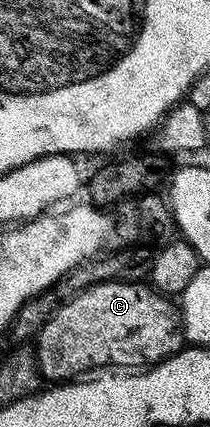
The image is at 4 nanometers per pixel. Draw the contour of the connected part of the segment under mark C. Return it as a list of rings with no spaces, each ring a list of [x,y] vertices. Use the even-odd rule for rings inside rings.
[[[137,280],[100,282],[88,286],[69,301],[63,301],[37,333],[36,343],[37,369],[50,383],[65,383],[79,375],[89,374],[93,365],[134,371],[139,367],[157,365],[184,348],[182,311],[169,296],[149,284]]]

